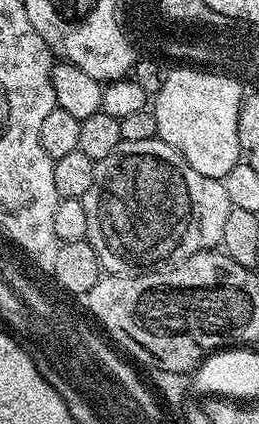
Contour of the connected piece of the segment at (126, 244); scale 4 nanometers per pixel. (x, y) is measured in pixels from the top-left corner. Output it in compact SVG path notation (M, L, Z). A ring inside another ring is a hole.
M156 136L138 142L122 140L121 145L107 159L96 162L95 179L91 191L83 199L87 211L87 240L101 260L106 274L127 277L139 267L153 267L156 261L169 257L182 245L185 251L201 251L220 242L223 227L230 211L224 180L199 175L175 147L163 143Z

